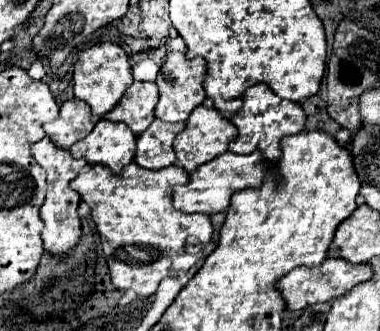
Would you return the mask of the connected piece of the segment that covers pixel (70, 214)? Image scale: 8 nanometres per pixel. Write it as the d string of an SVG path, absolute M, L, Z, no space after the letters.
M44 137L42 141L34 143L32 155L48 173L48 193L46 193L44 205L40 207L40 217L44 221L44 231L42 231L44 249L50 251L52 255L66 255L72 247L78 245L80 235L82 235L80 217L78 217L78 211L76 211L78 205L80 205L80 195L70 189L70 181L80 173L84 163L74 159L68 149L58 149L58 145L54 145L50 141L50 137Z

